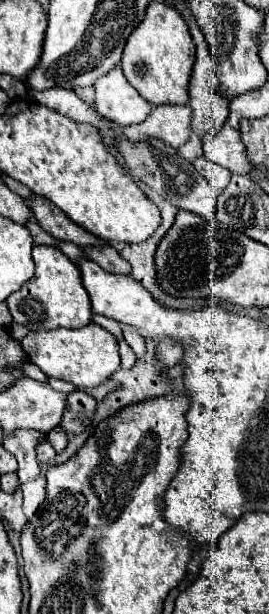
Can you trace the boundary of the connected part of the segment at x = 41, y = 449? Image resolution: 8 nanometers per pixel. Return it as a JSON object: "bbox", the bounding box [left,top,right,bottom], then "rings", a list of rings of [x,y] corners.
{"bbox":[36,440,56,462],"rings":[[[40,440],[40,442],[36,444],[36,454],[38,454],[38,462],[46,462],[46,460],[50,460],[52,454],[56,454],[56,452],[54,452],[54,448],[50,446],[48,440]]]}

